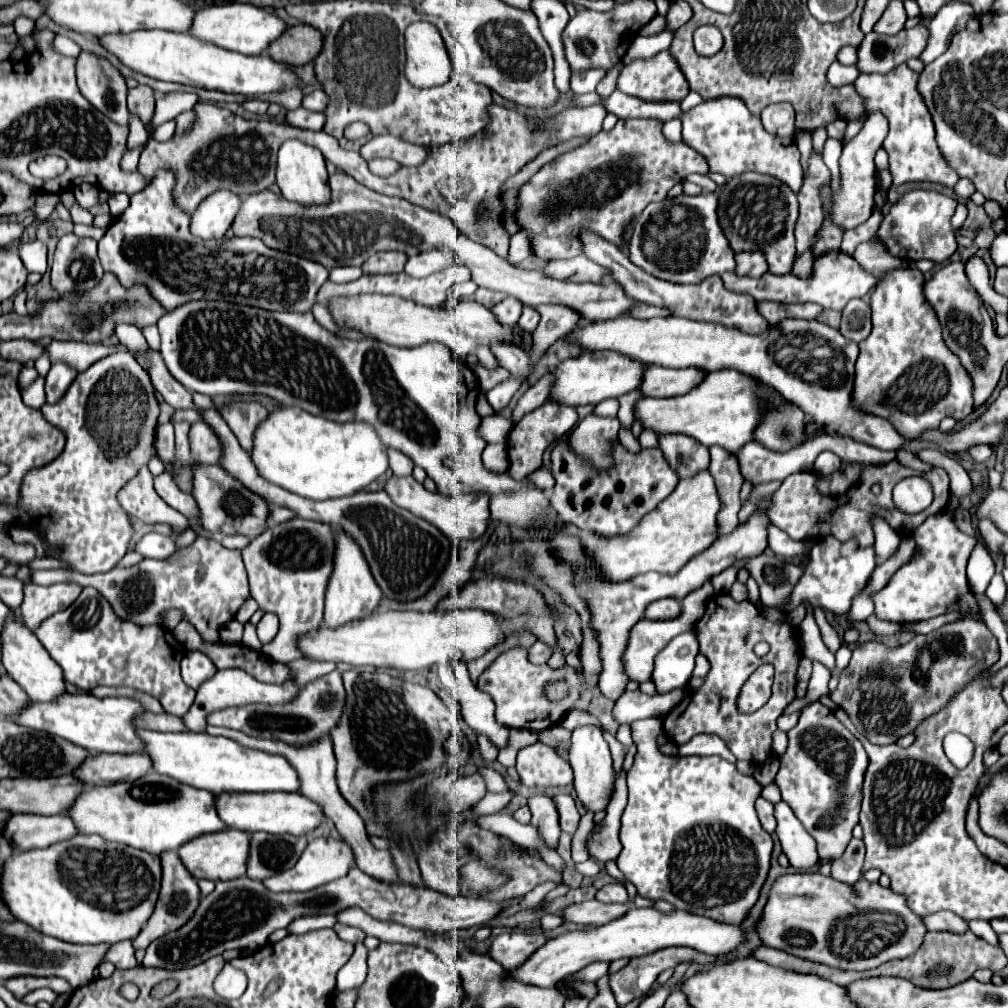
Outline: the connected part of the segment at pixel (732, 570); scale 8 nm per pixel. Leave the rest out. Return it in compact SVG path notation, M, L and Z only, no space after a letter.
M730 565L730 567L728 567L728 569L724 569L720 575L712 577L714 591L716 591L716 593L726 593L726 591L732 587L732 583L734 583L734 577L736 577L736 571L738 571L738 569L740 569L740 567Z

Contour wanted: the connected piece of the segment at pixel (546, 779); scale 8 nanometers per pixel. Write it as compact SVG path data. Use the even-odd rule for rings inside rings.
M534 743L518 751L516 771L526 787L564 787L572 783L572 767L544 743Z

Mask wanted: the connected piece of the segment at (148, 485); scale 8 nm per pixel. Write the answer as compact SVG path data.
M142 467L138 477L134 477L122 491L120 491L120 505L138 521L146 525L168 525L174 535L184 533L190 525L182 513L176 513L170 505L158 497L152 485L152 475L148 467Z

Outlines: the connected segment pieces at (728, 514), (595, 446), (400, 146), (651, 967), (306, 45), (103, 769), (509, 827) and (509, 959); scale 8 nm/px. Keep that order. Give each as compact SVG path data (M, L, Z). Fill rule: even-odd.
M718 445L710 447L710 473L716 477L716 483L720 485L720 497L724 497L724 509L720 511L720 535L732 533L736 529L738 511L740 511L740 487L744 483L744 477L740 473L738 457Z
M590 413L582 419L576 429L570 433L570 445L582 457L588 457L594 465L608 467L612 463L610 443L618 437L618 419L602 417Z
M376 135L362 149L362 157L366 161L374 157L388 157L398 161L402 166L418 166L426 159L428 150L425 146L412 145L394 135Z
M672 947L652 953L652 957L636 957L624 969L610 975L610 985L618 1005L626 1005L636 997L650 991L652 983L666 969L676 969L680 963L696 963L702 967L712 967L720 957L706 955L690 947Z
M294 25L280 37L280 41L272 43L272 49L268 49L270 57L276 61L284 61L292 67L300 67L306 63L312 63L318 53L324 49L322 33L310 25Z
M146 753L132 755L92 755L76 771L86 785L114 785L136 781L152 769L152 759Z
M486 815L486 817L480 817L478 819L478 825L480 827L486 827L486 829L492 829L494 833L512 839L520 847L528 847L528 849L538 851L540 857L548 865L552 865L558 871L562 871L562 859L560 859L560 855L544 841L544 837L540 835L540 831L536 827L516 823L514 819L508 819L508 817L502 817L502 815Z
M500 933L492 941L488 955L498 961L504 969L514 969L544 943L546 937L542 933Z

